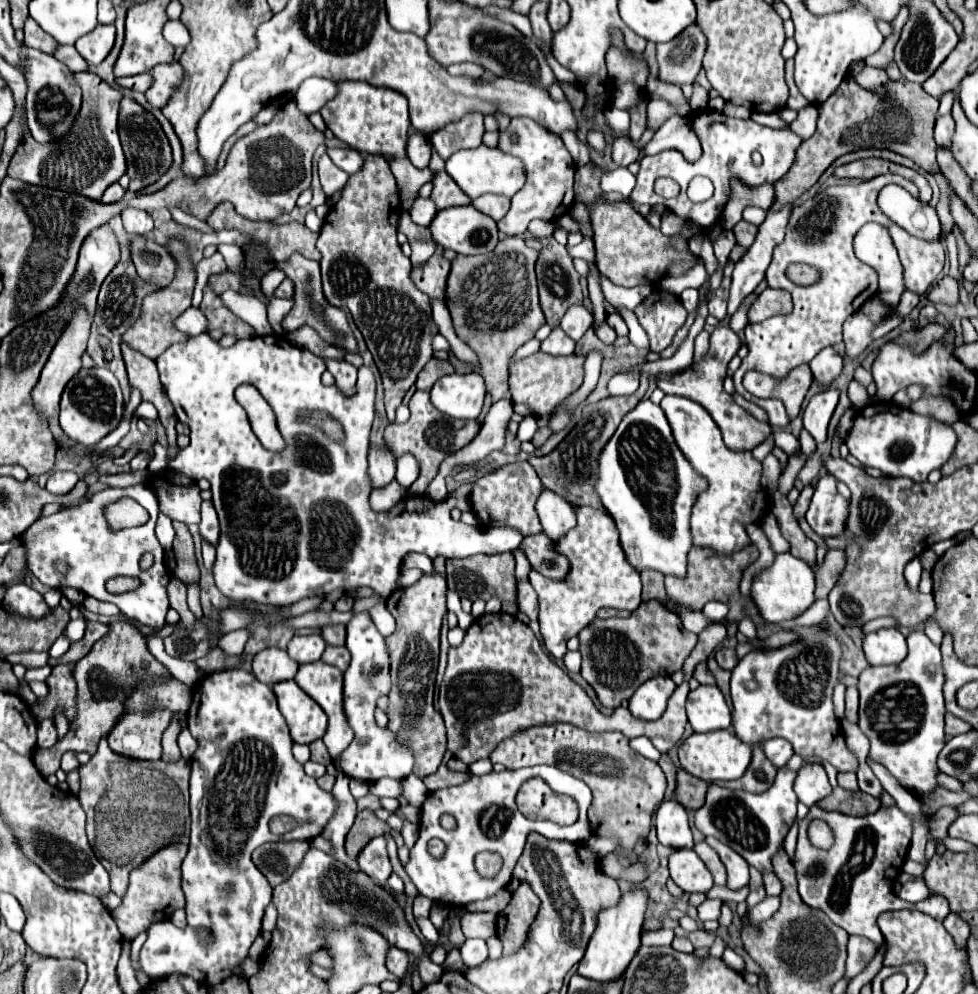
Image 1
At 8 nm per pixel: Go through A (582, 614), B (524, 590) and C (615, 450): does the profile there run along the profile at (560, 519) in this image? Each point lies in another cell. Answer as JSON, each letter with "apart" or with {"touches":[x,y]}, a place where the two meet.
{"A":{"touches":[571,527]},"B":"apart","C":"apart"}

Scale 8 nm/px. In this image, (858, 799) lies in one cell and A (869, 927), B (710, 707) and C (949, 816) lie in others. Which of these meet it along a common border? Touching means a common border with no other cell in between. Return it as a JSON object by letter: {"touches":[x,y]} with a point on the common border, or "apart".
{"A":{"touches":[846,814]},"B":"apart","C":"apart"}

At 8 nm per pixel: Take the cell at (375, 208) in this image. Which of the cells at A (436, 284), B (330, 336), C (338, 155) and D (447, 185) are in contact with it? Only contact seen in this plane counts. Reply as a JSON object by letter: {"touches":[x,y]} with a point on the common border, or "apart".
{"A":{"touches":[416,285]},"B":{"touches":[321,283]},"C":{"touches":[360,168]},"D":"apart"}

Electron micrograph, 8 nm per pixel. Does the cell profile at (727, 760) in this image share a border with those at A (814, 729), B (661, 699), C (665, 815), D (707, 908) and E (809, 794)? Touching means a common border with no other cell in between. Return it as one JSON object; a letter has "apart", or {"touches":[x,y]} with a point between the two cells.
{"A":{"touches":[740,739]},"B":"apart","C":"apart","D":"apart","E":"apart"}

